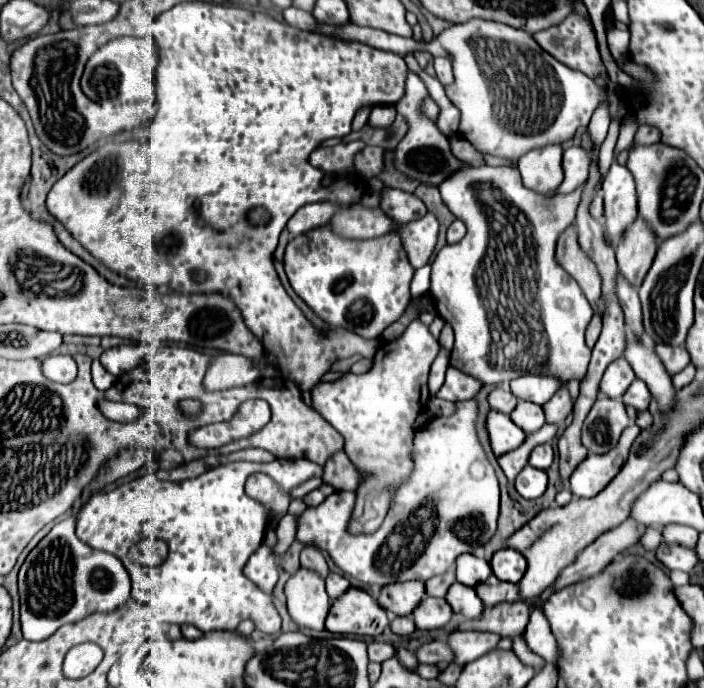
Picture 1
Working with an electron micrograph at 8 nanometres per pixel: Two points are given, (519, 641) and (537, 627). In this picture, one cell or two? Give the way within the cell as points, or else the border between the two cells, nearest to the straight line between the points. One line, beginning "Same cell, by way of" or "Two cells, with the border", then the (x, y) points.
Two cells, with the border (525, 632), (526, 642), (528, 643), (528, 646), (536, 654), (542, 656), (542, 658), (544, 658), (544, 660), (547, 663)

